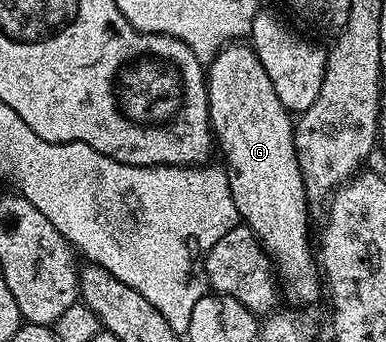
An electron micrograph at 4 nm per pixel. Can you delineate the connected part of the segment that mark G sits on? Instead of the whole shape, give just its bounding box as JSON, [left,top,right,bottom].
[206,40,322,304]

